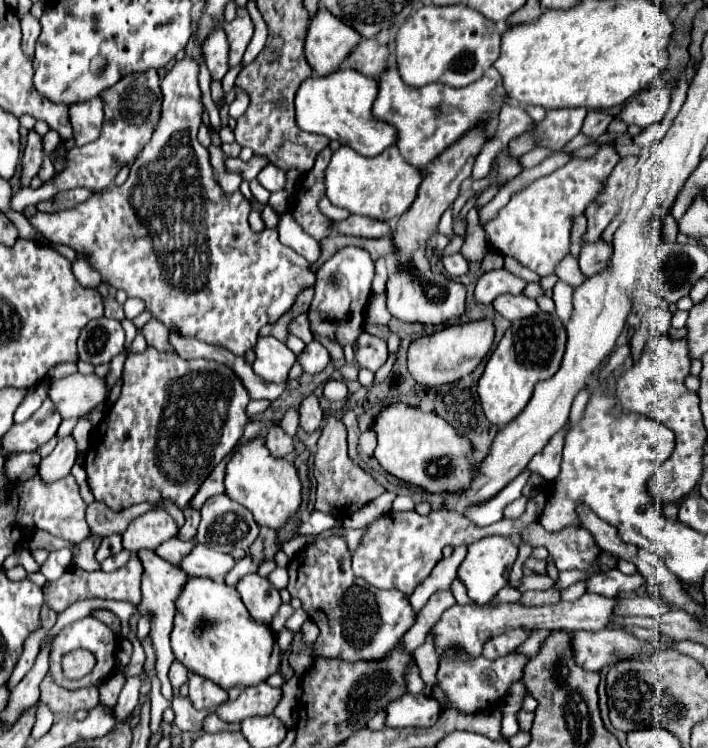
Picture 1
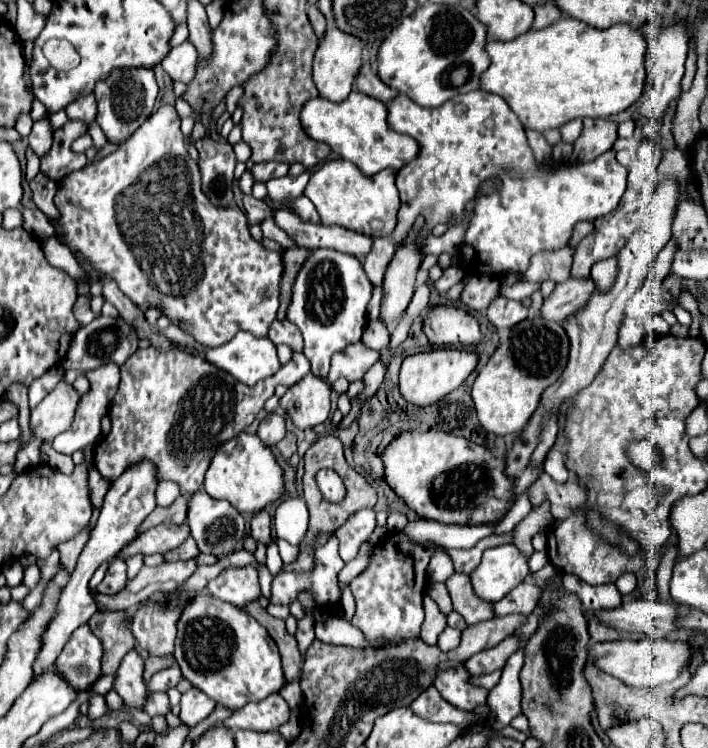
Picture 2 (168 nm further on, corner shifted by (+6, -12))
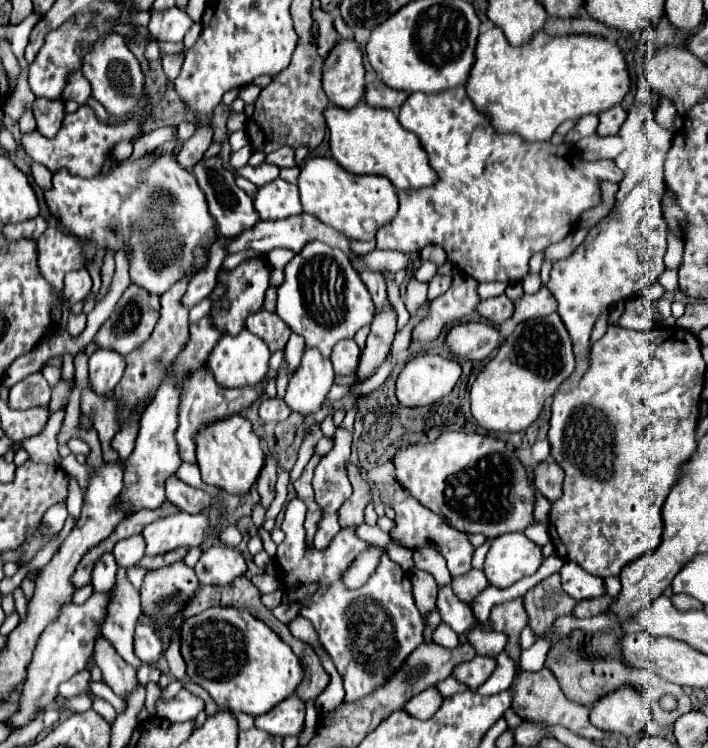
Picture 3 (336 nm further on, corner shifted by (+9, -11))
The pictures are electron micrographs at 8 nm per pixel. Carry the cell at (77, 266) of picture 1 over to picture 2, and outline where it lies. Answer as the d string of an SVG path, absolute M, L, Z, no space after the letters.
M78 296L76 304L74 304L74 316L76 316L80 326L86 326L86 324L90 324L94 320L94 314L90 310L90 300L88 298Z

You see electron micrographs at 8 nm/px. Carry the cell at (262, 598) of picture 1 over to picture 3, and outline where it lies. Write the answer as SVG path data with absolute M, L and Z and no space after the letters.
M209 547L195 565L195 573L203 585L229 587L237 577L247 573L247 565L237 549Z

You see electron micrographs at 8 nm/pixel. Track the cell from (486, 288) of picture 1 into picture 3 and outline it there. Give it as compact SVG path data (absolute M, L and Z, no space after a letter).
M461 271L455 273L449 291L431 301L429 317L413 329L413 339L431 341L443 331L443 327L449 327L461 321L465 315L471 315L481 301L477 285L479 283L473 277L463 275Z

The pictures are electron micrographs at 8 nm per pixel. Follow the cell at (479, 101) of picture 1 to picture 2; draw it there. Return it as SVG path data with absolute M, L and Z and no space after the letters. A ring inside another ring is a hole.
M474 90L462 96L456 96L454 100L448 100L440 108L422 108L420 104L414 104L408 96L396 96L388 104L388 122L396 132L408 134L418 140L420 144L420 154L418 158L404 166L396 174L396 188L400 192L400 212L398 212L398 224L392 232L394 244L400 246L404 240L414 232L416 218L424 218L422 230L416 232L416 240L424 240L430 230L444 222L450 226L460 224L460 220L466 218L466 204L476 200L472 214L468 218L468 228L464 234L464 240L460 244L460 266L470 272L482 272L482 274L492 274L500 276L502 272L520 272L524 274L530 266L530 258L538 254L540 250L556 250L568 244L574 224L580 220L596 220L604 214L610 214L624 190L626 190L626 168L618 164L616 152L608 150L602 156L598 156L592 162L582 162L582 164L558 164L556 168L542 168L534 154L532 148L528 146L526 132L510 106L496 94L488 94L482 90ZM498 178L500 184L494 192L486 196L478 196L480 184Z

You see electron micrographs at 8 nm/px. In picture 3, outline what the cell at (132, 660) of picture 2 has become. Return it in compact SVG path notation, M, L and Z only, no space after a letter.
M119 569L117 585L111 597L111 611L101 627L101 635L113 645L121 659L125 659L131 667L139 669L143 663L133 651L133 631L137 617L141 615L141 597L139 591L129 583L123 569Z

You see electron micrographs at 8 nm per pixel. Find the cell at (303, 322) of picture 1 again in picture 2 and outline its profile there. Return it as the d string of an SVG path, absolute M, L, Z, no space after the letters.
M274 322L268 330L268 338L274 344L288 344L294 352L302 352L302 336L298 328L290 322Z

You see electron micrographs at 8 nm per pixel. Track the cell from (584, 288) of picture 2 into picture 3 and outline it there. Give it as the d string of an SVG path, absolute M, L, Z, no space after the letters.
M547 287L539 289L535 295L523 295L519 301L515 301L515 315L513 321L521 323L533 317L545 317L557 311L557 301L551 295Z

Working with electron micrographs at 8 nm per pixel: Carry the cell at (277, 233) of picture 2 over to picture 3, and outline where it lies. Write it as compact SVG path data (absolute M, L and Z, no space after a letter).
M221 155L211 157L211 159L201 159L197 165L191 167L191 173L195 175L199 189L205 193L207 203L209 203L209 211L211 211L211 215L217 219L219 231L221 231L225 237L239 235L239 233L243 233L243 231L247 231L247 229L253 229L253 227L261 221L261 219L259 219L259 213L257 213L255 207L253 207L253 201L247 197L247 193L245 193L243 189L237 187L235 177L233 177L233 173L223 165Z

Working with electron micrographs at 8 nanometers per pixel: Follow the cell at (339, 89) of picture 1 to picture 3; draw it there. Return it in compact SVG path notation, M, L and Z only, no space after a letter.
M361 101L351 109L329 105L323 117L331 133L331 155L345 171L355 175L385 175L397 189L419 189L435 183L435 171L429 167L427 153L417 135L405 131L393 111L369 107Z

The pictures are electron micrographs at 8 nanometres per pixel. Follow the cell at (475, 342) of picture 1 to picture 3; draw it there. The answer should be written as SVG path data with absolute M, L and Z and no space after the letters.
M419 355L397 377L397 399L405 407L431 405L445 397L461 377L461 365L441 355Z

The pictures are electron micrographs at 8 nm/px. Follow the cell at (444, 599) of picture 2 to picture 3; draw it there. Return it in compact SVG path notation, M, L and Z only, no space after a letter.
M435 547L415 549L413 561L415 561L417 569L423 569L423 571L431 573L435 577L435 581L437 581L439 587L445 587L445 585L451 583L451 575L449 575L449 569L445 565L445 559L437 553Z

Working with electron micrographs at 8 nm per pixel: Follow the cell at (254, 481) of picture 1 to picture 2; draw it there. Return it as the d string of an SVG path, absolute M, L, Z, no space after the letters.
M240 432L240 436L222 444L214 454L204 476L204 490L216 500L228 500L238 512L254 514L282 496L284 472L274 460L270 448L262 444L256 434Z

